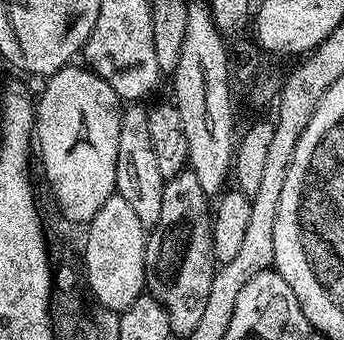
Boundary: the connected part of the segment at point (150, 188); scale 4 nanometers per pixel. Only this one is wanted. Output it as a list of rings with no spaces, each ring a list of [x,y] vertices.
[[[130,104],[123,109],[120,120],[120,148],[116,152],[116,193],[136,211],[140,224],[147,228],[160,220],[160,200],[164,179],[152,152],[152,136],[148,136],[148,110],[142,104]]]

